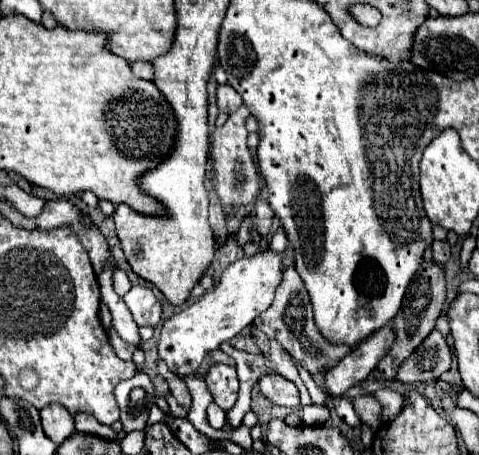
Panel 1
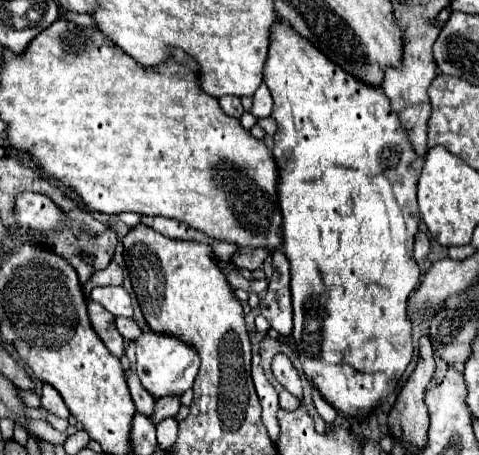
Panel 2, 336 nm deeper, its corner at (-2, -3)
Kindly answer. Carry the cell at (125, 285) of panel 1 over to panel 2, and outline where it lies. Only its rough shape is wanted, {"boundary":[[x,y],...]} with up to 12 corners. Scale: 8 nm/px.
{"boundary":[[113,260],[108,268],[94,272],[82,290],[123,283],[124,269]]}

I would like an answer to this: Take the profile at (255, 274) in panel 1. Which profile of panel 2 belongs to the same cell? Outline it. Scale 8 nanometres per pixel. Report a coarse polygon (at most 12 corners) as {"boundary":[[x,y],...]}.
{"boundary":[[166,334],[136,344],[138,376],[154,398],[192,386],[200,356]]}

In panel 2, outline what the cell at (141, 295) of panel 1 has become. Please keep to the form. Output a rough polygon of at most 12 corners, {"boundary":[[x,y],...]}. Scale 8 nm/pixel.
{"boundary":[[98,286],[90,298],[114,316],[132,316],[122,286]]}

